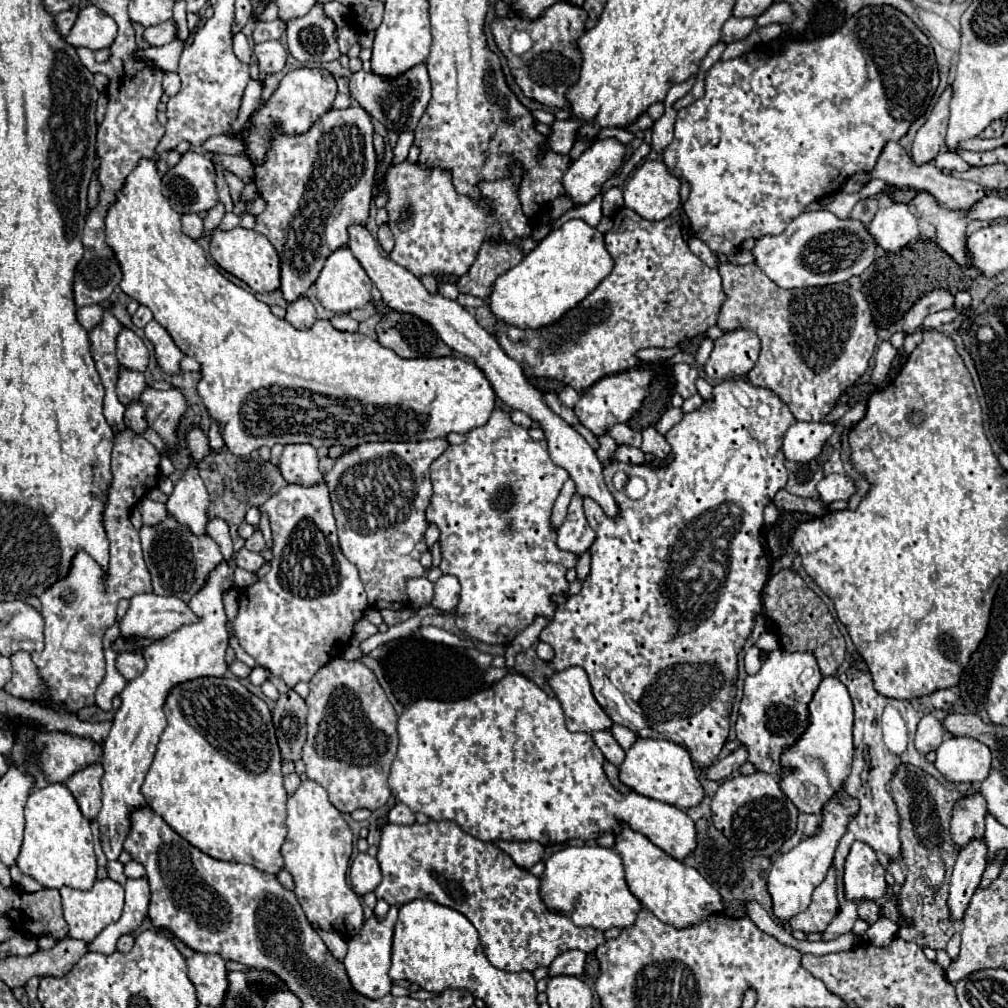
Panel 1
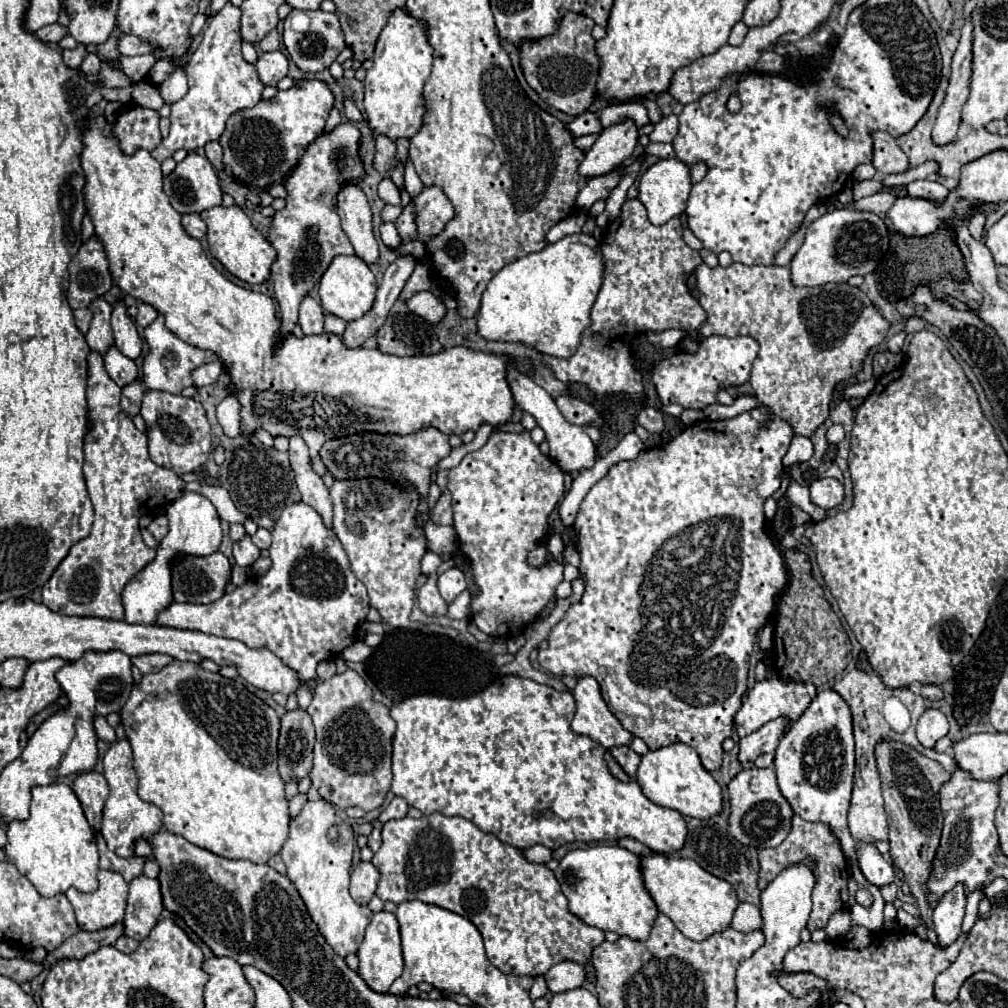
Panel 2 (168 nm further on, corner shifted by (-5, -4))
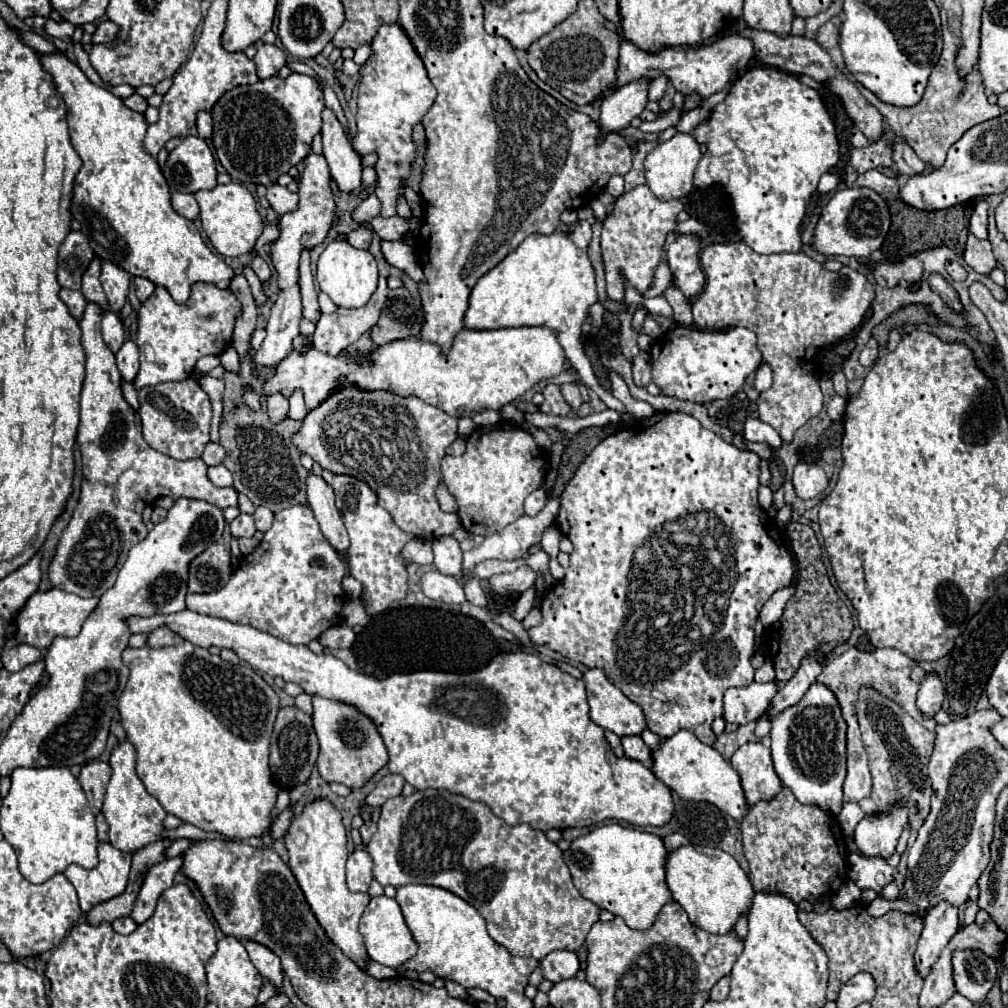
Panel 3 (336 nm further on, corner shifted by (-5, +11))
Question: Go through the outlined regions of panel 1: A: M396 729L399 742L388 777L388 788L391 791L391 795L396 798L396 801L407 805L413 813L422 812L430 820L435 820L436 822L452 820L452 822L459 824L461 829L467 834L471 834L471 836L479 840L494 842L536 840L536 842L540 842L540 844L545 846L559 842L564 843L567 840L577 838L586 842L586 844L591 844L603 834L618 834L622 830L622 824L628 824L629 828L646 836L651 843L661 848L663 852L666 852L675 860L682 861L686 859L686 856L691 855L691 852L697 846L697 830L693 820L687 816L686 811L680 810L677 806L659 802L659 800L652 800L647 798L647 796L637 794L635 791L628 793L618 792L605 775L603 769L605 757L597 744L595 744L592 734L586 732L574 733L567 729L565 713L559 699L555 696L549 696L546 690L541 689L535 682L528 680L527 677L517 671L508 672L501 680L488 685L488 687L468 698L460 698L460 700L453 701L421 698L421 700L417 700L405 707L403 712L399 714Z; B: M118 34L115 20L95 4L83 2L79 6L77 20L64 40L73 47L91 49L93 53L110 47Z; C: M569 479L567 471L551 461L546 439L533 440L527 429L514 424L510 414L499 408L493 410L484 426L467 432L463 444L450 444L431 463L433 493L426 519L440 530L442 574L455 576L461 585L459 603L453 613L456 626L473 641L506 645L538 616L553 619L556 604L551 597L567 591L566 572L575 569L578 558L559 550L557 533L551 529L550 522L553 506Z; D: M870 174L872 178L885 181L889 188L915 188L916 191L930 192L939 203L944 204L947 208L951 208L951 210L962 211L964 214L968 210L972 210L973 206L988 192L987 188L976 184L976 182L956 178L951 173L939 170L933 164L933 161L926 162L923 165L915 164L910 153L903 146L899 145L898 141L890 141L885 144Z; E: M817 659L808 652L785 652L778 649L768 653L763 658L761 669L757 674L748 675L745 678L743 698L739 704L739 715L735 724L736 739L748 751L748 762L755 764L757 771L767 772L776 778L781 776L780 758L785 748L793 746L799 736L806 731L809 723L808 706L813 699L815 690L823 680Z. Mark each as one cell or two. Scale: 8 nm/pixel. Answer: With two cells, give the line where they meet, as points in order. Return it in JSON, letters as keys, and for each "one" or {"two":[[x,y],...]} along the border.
{"A":"one","B":"one","C":"one","D":"one","E":"one"}

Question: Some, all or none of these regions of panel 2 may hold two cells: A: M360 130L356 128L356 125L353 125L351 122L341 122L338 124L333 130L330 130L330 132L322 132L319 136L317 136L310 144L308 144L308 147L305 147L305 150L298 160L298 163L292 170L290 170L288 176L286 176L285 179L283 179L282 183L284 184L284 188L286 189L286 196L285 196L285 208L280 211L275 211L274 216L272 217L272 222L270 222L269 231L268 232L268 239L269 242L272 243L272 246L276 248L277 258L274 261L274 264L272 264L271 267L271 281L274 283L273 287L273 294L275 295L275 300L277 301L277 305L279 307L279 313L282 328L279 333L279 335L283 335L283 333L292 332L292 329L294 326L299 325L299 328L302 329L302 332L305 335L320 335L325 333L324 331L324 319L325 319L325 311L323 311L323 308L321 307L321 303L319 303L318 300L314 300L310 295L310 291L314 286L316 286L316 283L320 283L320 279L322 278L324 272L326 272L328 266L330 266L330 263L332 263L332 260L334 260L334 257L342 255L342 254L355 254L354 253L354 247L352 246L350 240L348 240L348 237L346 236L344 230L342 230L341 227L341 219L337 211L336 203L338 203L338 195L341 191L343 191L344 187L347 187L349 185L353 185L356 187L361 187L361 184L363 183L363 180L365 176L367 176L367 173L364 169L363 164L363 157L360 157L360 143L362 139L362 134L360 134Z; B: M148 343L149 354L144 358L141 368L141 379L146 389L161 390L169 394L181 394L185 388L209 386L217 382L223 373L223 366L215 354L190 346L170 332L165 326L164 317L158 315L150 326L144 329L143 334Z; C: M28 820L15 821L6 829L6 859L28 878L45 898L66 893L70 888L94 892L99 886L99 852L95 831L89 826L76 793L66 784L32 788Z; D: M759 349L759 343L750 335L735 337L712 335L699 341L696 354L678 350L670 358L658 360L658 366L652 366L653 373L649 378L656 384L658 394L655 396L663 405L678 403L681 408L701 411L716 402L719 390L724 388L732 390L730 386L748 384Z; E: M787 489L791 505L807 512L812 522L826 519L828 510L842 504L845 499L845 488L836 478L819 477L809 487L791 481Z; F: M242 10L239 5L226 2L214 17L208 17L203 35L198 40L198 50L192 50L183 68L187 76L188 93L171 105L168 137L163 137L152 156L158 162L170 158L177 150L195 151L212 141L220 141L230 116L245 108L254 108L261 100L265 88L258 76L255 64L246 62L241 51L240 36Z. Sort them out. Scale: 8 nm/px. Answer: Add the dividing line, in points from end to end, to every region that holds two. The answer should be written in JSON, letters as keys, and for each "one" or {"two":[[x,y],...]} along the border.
{"A":{"two":[[309,295],[299,304],[297,324]]},"B":{"two":[[216,360],[202,363],[191,372],[190,377],[193,384]]},"C":"one","D":"one","E":{"two":[[809,487],[810,498],[818,506],[827,510]]},"F":"one"}

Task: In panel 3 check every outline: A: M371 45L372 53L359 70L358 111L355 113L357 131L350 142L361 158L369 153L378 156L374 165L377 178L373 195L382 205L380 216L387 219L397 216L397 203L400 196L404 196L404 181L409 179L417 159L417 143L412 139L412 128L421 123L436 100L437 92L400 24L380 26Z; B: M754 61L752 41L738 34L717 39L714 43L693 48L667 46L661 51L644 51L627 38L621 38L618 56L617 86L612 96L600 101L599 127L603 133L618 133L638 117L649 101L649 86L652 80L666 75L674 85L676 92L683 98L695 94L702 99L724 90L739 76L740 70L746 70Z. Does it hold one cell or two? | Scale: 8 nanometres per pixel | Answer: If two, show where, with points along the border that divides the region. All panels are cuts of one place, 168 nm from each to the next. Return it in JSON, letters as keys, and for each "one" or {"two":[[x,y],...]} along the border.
{"A":"one","B":{"two":[[652,79],[646,76],[637,77],[616,87]]}}

